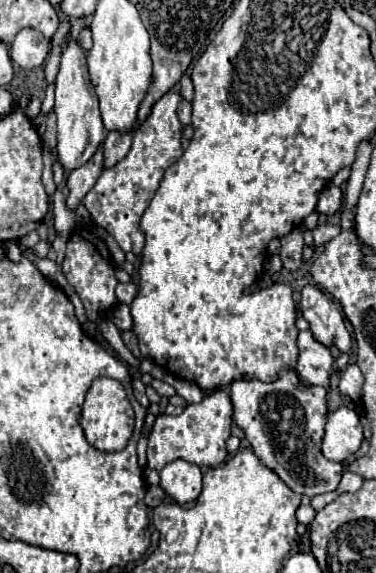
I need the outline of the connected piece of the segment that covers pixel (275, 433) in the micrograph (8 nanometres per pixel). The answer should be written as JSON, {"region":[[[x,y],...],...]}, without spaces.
{"region":[[[280,370],[278,378],[274,382],[260,382],[256,378],[252,380],[236,380],[230,386],[230,398],[234,404],[234,422],[244,430],[254,454],[258,460],[268,466],[272,472],[278,474],[278,478],[292,488],[296,494],[316,496],[324,492],[334,492],[340,484],[344,466],[338,462],[330,462],[320,454],[320,442],[322,440],[300,440],[300,432],[324,432],[326,414],[328,414],[328,400],[326,390],[322,386],[308,386],[300,380],[296,370]]]}

